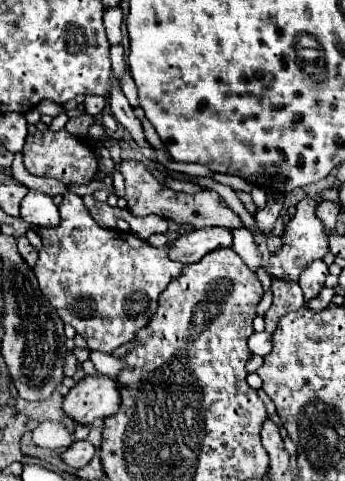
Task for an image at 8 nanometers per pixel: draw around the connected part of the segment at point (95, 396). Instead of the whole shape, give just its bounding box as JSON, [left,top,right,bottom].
[63,375,119,425]

